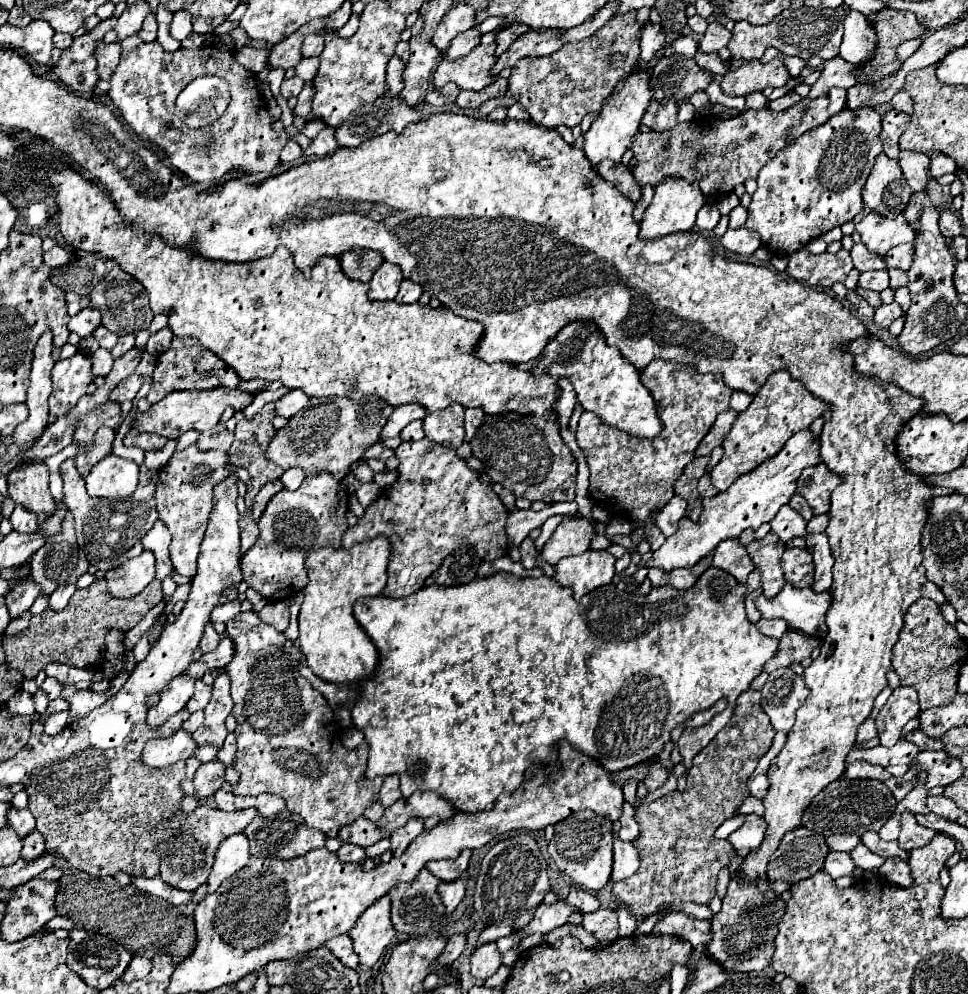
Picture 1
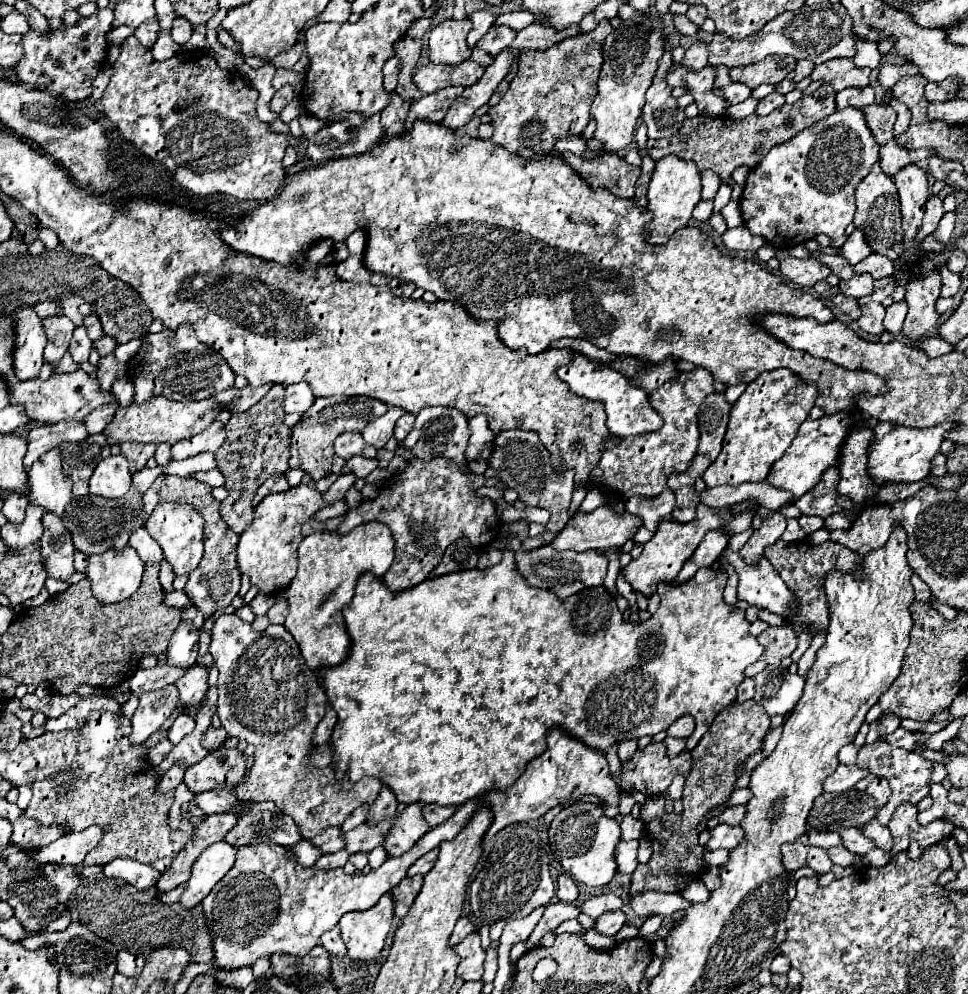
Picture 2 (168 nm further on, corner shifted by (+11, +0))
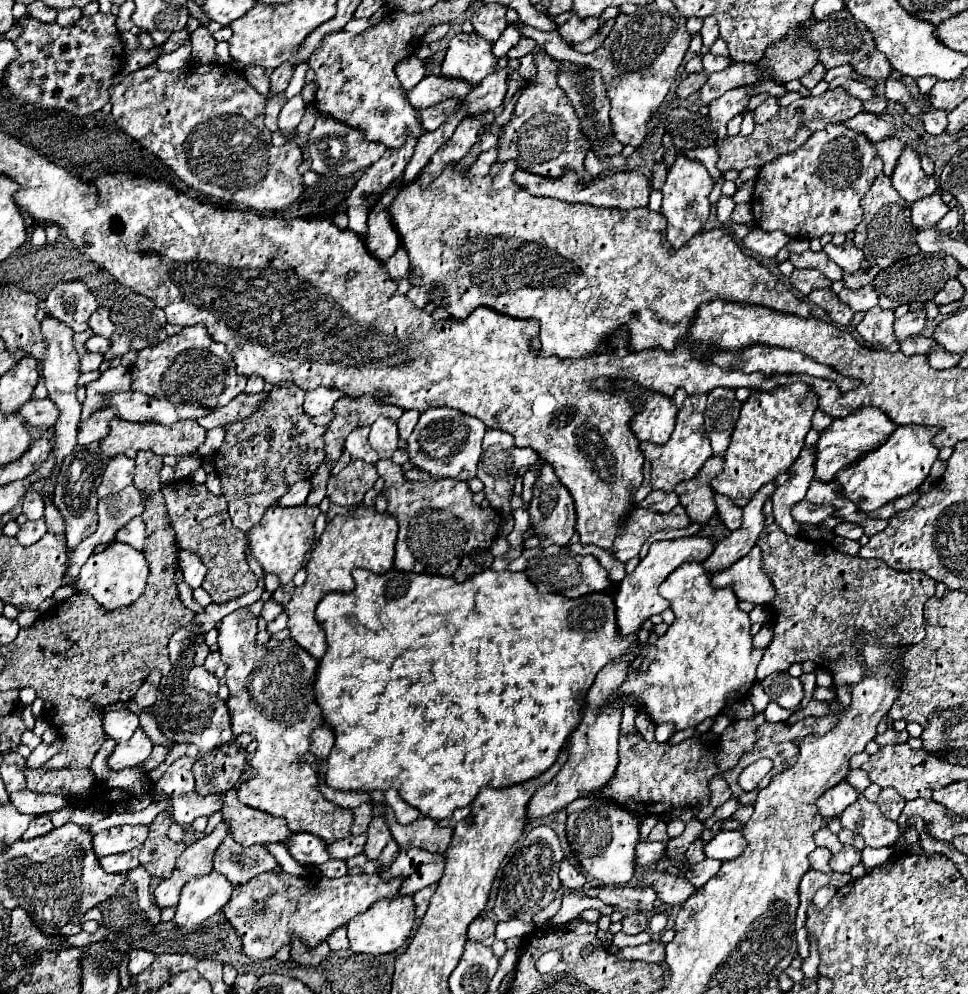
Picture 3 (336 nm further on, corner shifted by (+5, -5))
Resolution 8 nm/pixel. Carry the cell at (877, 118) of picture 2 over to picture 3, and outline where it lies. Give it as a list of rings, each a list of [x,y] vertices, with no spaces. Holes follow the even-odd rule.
[[[859,112],[845,124],[857,132],[863,132],[873,144],[897,134],[897,128],[893,124],[885,122],[879,114],[873,114],[873,112]]]

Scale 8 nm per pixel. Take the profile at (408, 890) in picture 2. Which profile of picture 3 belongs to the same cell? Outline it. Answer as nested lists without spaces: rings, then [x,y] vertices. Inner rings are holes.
[[[433,884],[433,886],[427,886],[427,888],[423,888],[423,890],[419,890],[419,892],[413,894],[413,900],[415,900],[415,918],[417,918],[417,920],[423,918],[425,910],[427,910],[427,904],[429,904],[429,898],[433,896],[435,888],[437,888],[437,886]]]

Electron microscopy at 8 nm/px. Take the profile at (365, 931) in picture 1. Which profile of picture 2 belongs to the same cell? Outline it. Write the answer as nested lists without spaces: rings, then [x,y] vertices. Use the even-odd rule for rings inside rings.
[[[383,895],[379,903],[367,911],[353,911],[341,917],[341,937],[351,959],[375,959],[385,947],[385,939],[393,921],[393,897]]]

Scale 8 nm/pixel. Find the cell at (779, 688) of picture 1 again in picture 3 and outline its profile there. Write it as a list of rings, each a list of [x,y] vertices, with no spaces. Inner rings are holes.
[[[775,672],[761,682],[765,694],[785,710],[797,710],[805,692],[799,678],[793,678],[789,672]]]

